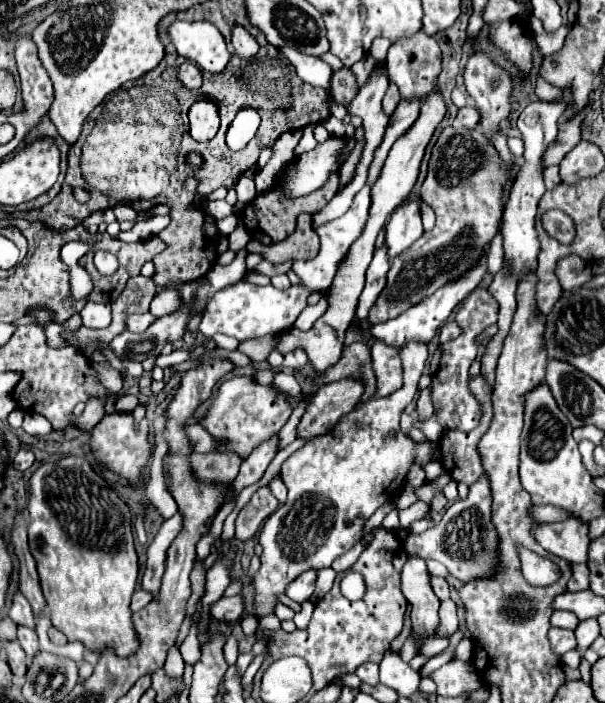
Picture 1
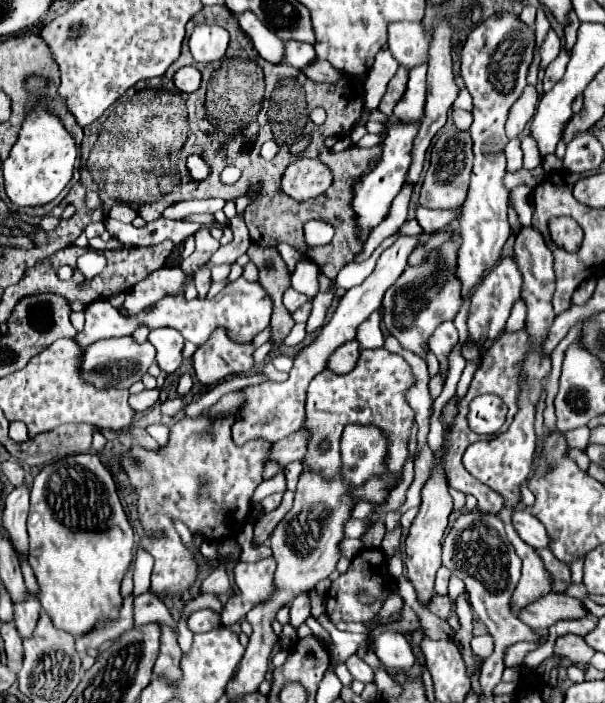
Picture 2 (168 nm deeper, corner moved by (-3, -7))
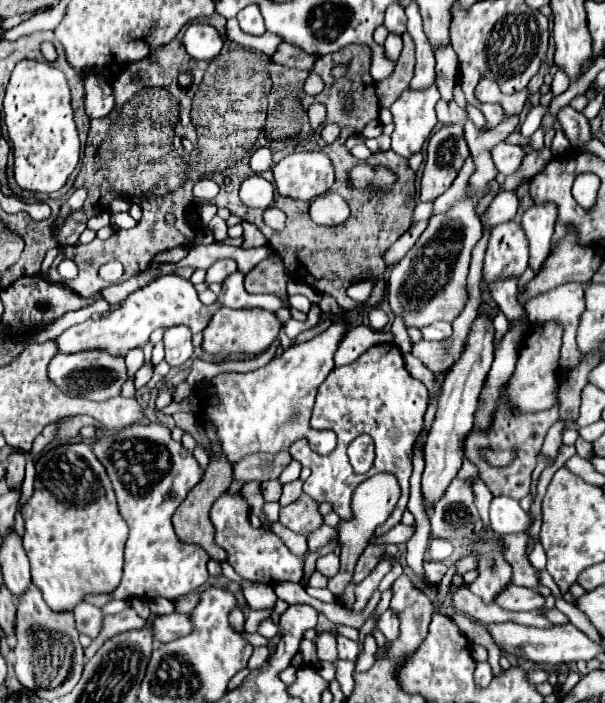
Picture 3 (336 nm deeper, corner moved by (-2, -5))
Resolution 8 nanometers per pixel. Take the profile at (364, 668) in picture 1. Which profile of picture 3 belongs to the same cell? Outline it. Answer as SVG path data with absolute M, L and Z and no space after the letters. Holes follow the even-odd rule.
M337 635L337 651L339 651L339 659L357 661L359 645L357 645L357 641L351 641L351 639L343 637L343 635Z

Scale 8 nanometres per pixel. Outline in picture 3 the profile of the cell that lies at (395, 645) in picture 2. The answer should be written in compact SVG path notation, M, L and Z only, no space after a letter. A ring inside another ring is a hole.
M387 609L379 619L379 629L387 637L387 641L395 641L399 637L399 615L393 609Z

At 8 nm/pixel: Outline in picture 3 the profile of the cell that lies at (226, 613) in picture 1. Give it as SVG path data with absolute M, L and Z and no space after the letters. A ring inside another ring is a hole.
M161 615L151 621L151 633L157 643L169 643L185 633L189 633L189 615Z

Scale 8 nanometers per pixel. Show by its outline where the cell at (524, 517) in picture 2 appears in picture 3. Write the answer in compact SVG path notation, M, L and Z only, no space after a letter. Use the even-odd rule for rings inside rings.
M493 497L489 517L495 533L517 533L529 527L529 515L511 497Z

